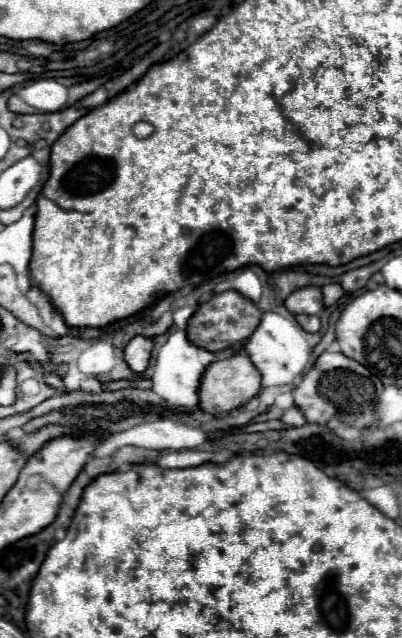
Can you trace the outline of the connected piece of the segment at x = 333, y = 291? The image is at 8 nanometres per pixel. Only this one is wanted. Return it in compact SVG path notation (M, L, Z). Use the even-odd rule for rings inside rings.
M327 284L327 286L323 286L323 302L325 302L325 306L331 306L341 296L343 296L341 284Z

